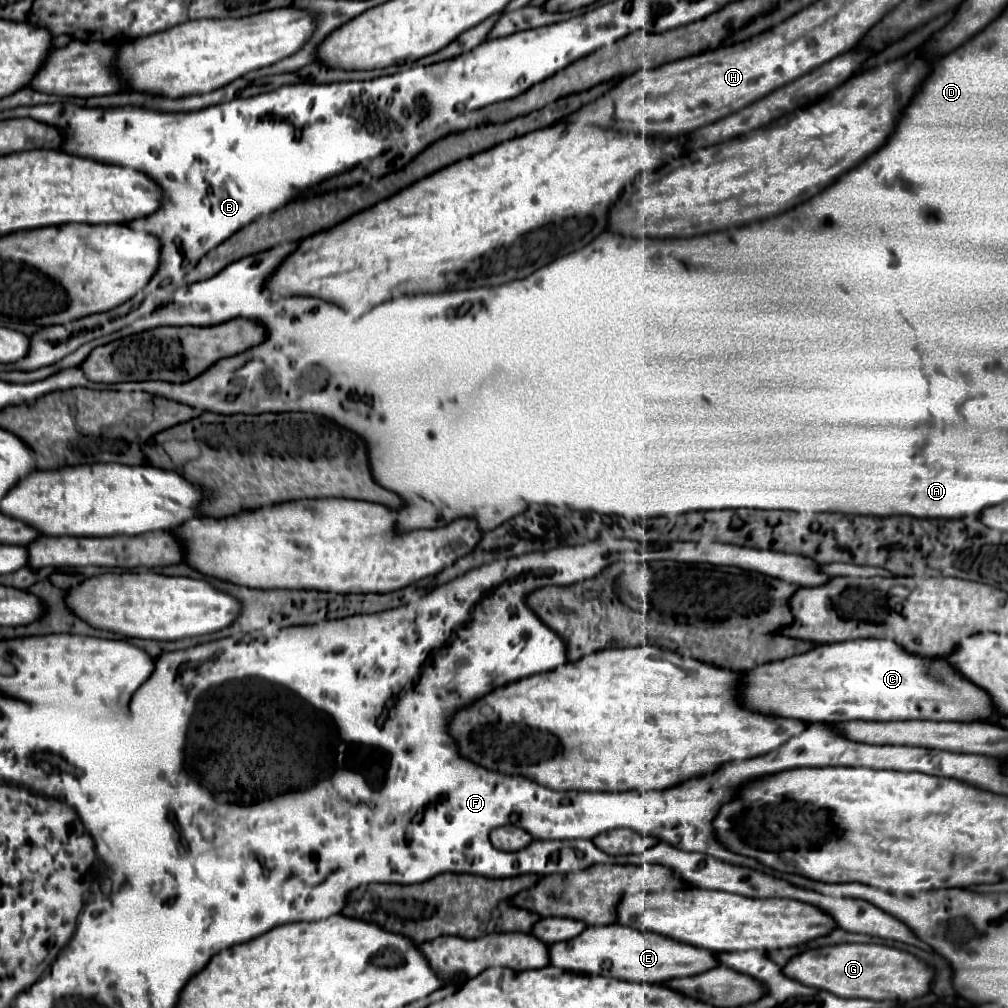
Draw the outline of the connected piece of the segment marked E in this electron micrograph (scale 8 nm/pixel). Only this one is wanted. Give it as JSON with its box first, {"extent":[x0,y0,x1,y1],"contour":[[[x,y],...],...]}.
{"extent":[550,924,720,984],"contour":[[[608,924],[604,928],[586,926],[584,932],[580,932],[580,936],[550,946],[552,946],[552,966],[556,968],[578,972],[578,974],[620,978],[626,982],[656,984],[682,976],[696,976],[720,966],[716,954],[710,950],[694,948],[690,944],[680,944],[666,936],[654,932],[640,932],[620,924]]]}

